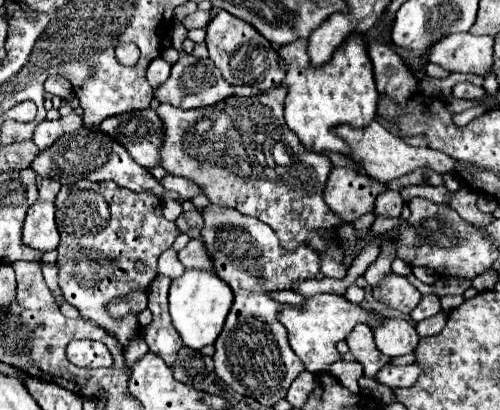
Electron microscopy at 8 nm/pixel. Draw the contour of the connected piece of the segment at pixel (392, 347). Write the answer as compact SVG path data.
M386 319L374 329L374 339L378 349L388 357L400 357L416 351L420 335L414 325L404 319Z

